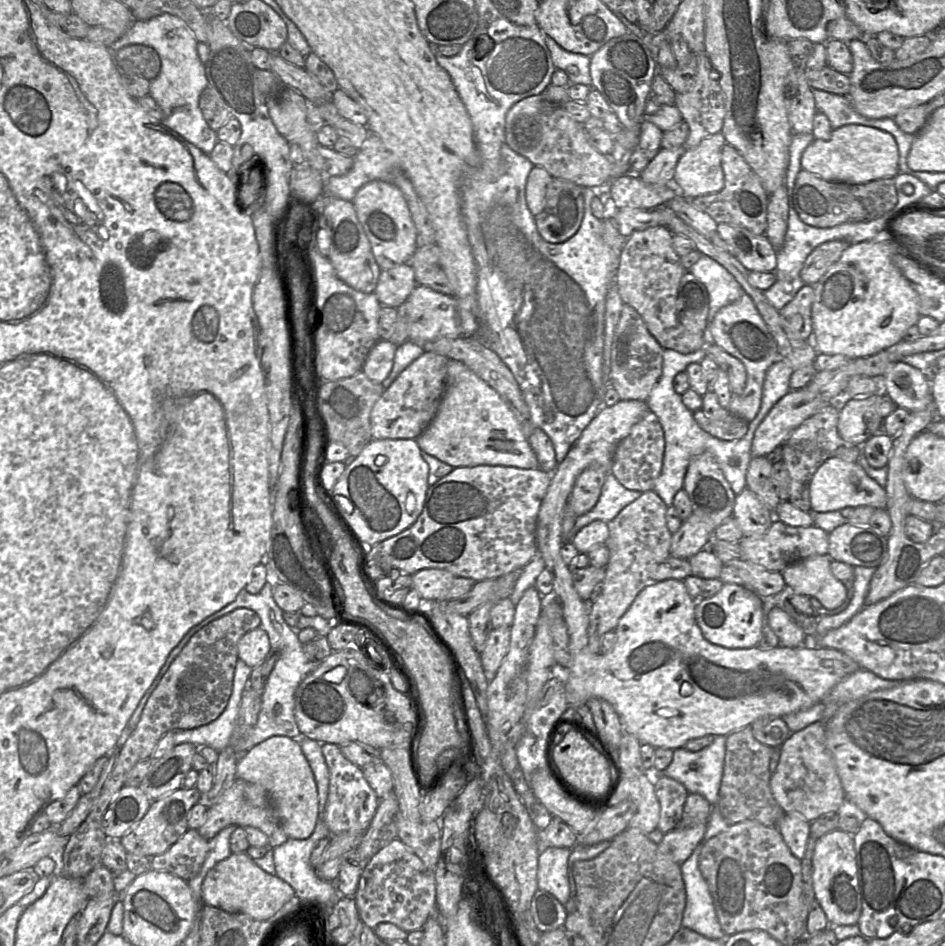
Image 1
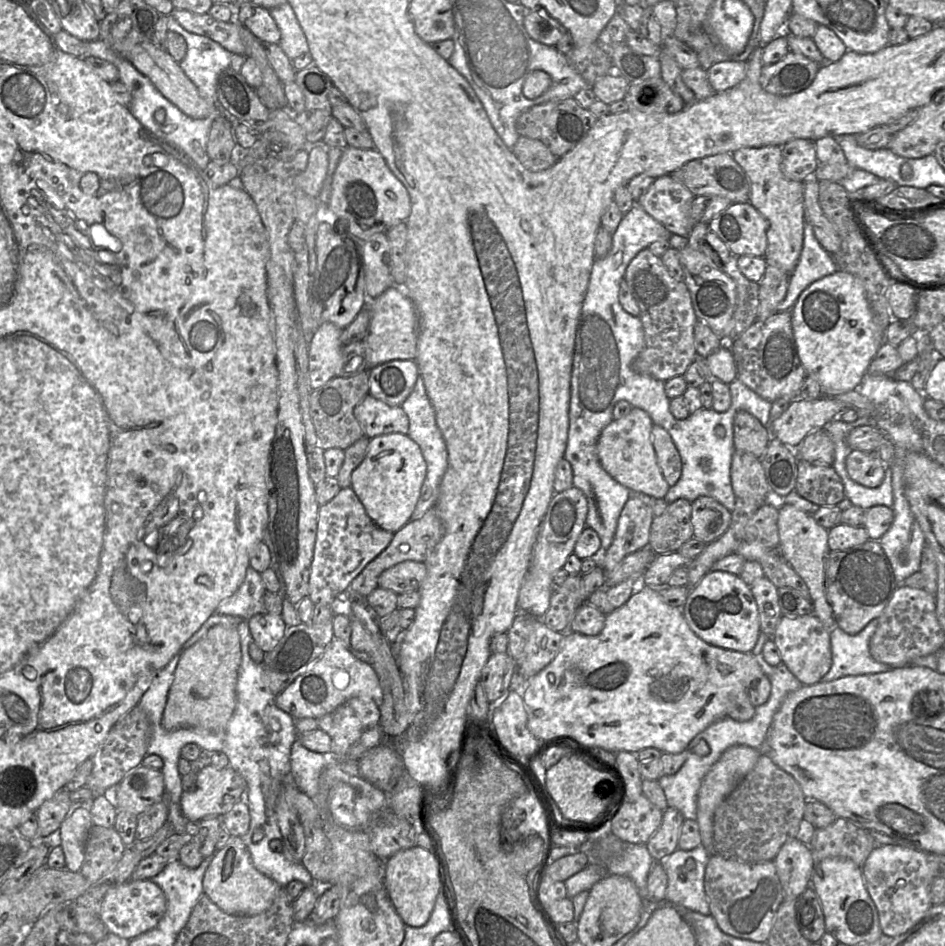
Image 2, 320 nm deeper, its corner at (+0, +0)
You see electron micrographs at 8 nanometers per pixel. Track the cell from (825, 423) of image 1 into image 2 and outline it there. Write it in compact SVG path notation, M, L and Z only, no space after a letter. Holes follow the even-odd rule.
M798 458L797 493L819 506L835 506L845 498L844 486L832 466L814 465Z

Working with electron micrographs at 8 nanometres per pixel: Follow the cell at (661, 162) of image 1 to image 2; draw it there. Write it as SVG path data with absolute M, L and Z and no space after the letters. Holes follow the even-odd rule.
M789 51L781 61L763 66L760 84L770 94L778 96L795 94L812 84L820 66L803 55Z

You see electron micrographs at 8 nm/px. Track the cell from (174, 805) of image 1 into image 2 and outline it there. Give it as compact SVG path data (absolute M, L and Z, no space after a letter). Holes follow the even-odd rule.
M212 765L199 768L192 788L184 790L180 798L183 815L188 821L200 821L207 817L225 815L237 802L244 800L247 790L246 780L232 767L218 769Z

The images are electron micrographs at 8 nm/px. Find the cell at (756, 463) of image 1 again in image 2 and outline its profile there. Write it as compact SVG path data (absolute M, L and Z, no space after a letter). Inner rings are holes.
M739 410L734 417L735 450L748 452L761 459L766 452L771 439L768 426L745 410Z

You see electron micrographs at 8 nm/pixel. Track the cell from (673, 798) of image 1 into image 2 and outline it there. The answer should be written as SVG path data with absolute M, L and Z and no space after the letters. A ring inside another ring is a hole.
M669 807L663 811L662 822L646 843L647 849L655 861L661 861L678 849L680 828L684 817L679 810Z

